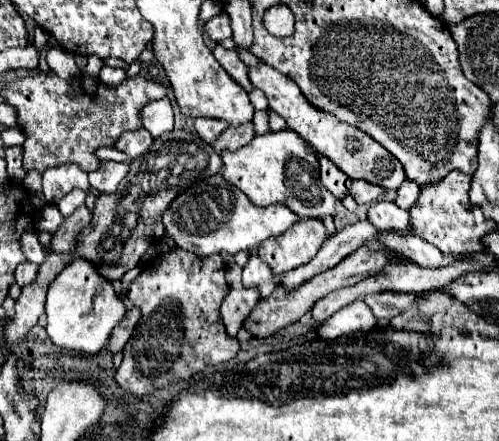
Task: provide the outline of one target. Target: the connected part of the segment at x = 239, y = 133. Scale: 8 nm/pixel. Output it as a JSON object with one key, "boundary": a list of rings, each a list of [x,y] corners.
{"boundary":[[[248,121],[248,123],[242,123],[242,125],[230,125],[222,135],[220,139],[216,139],[216,143],[212,145],[216,149],[216,153],[220,153],[222,149],[238,149],[242,145],[248,145],[252,139],[254,139],[254,123]]]}

